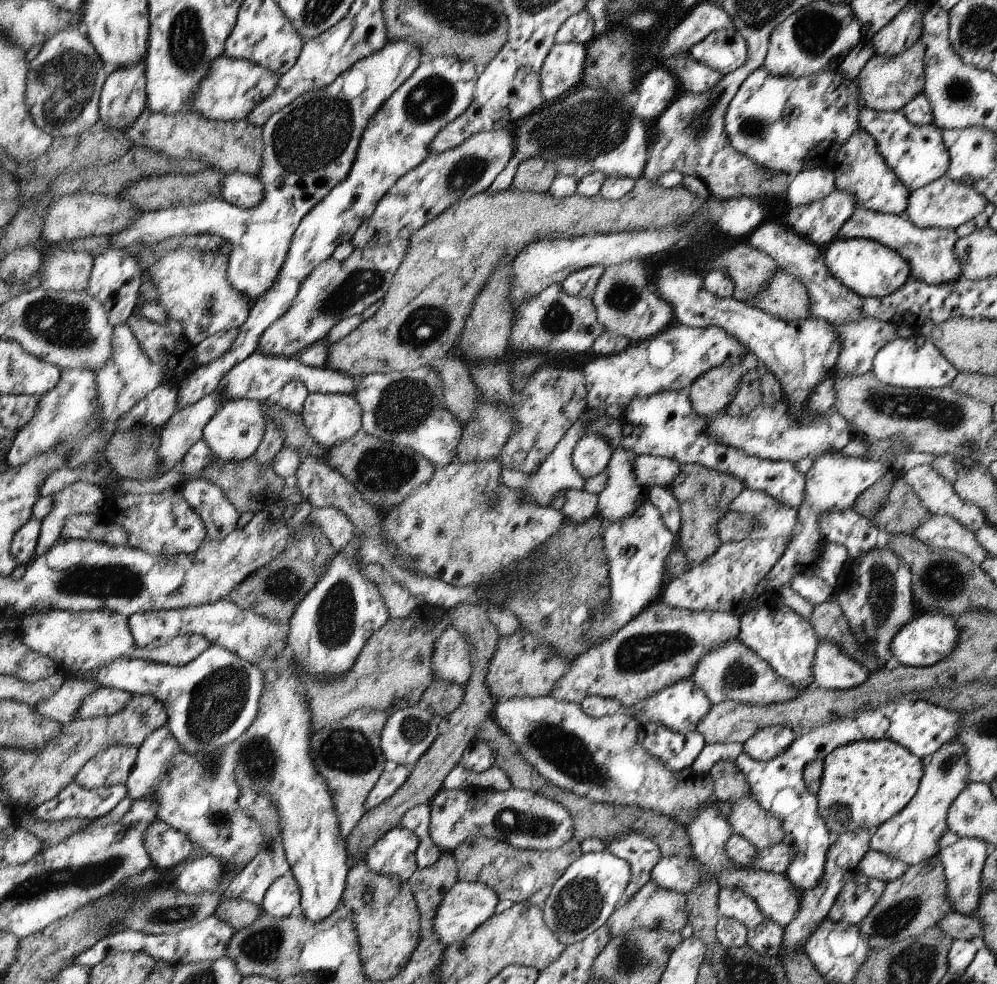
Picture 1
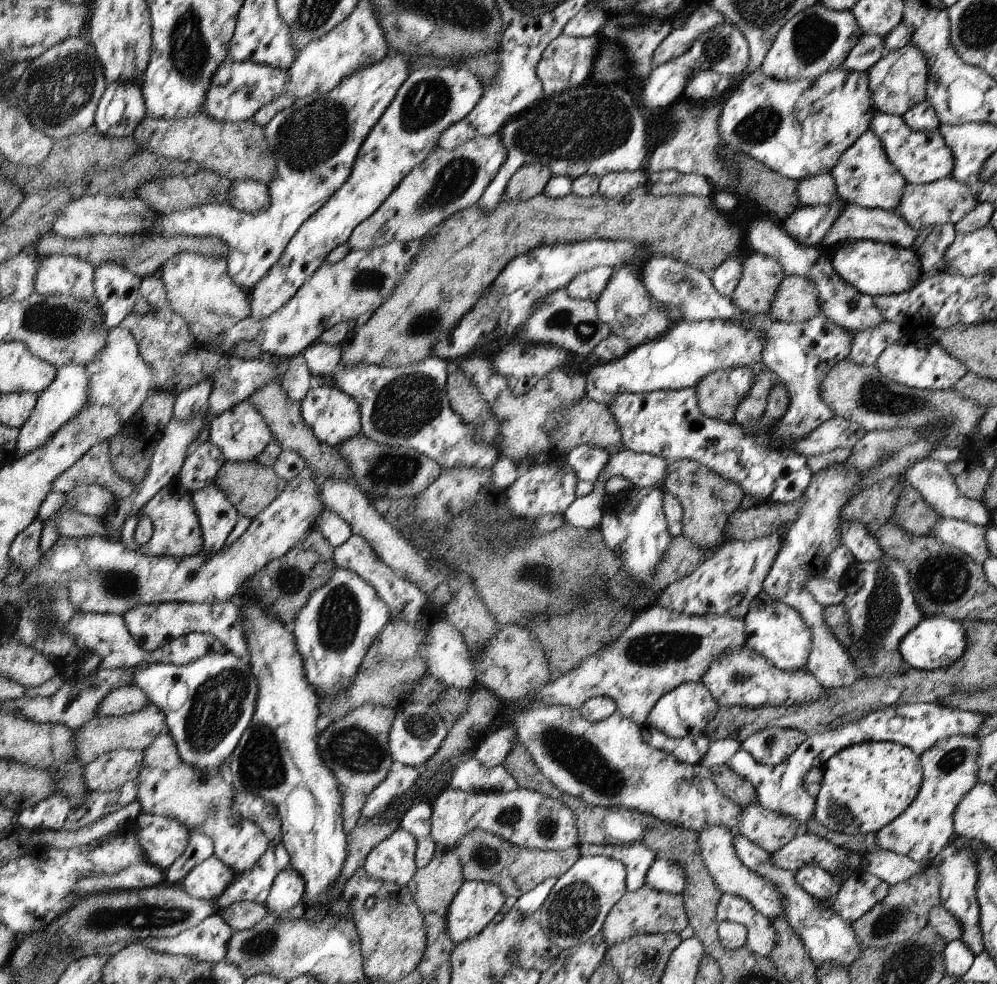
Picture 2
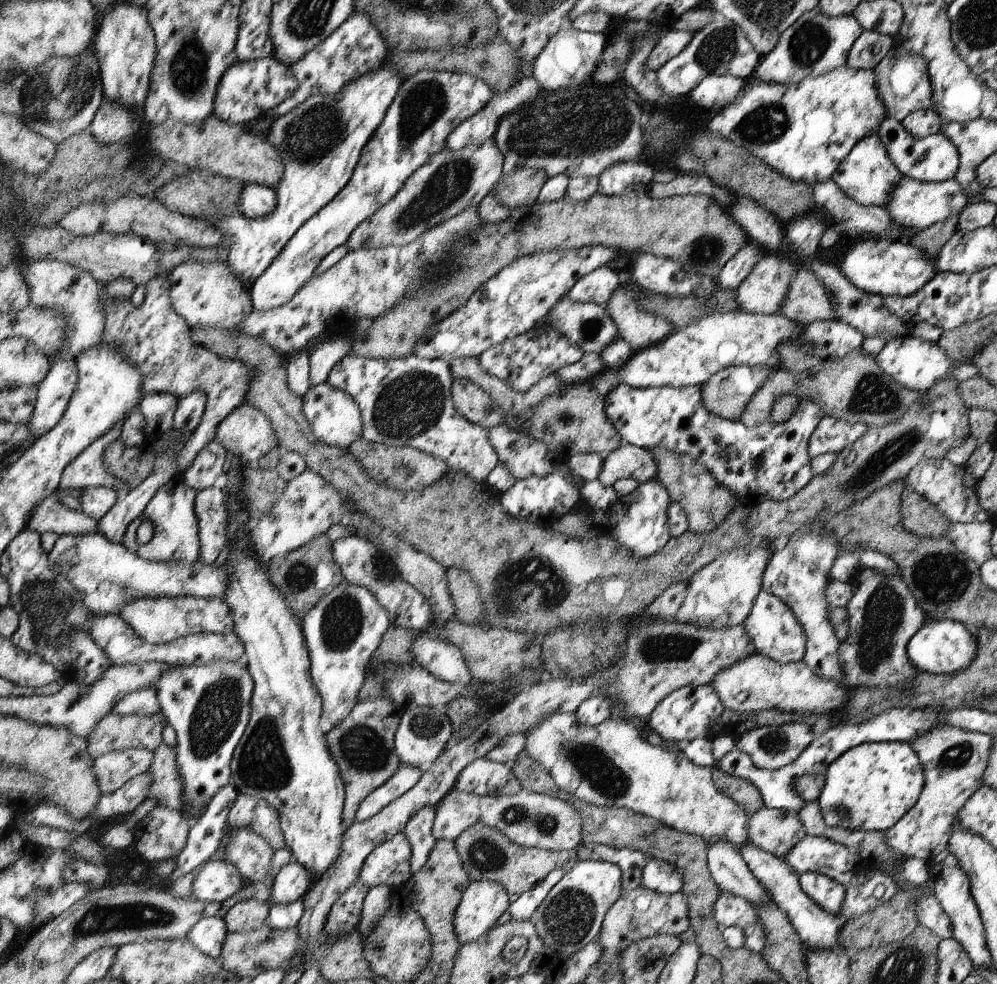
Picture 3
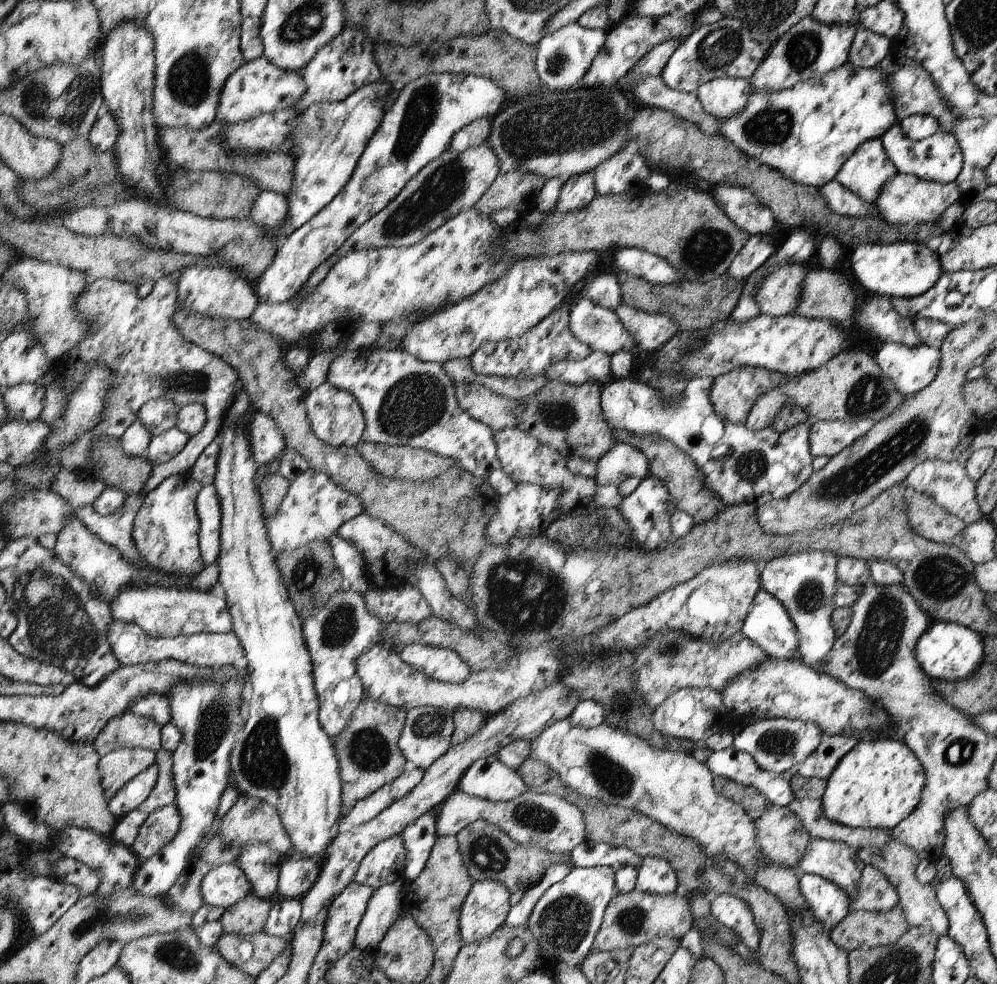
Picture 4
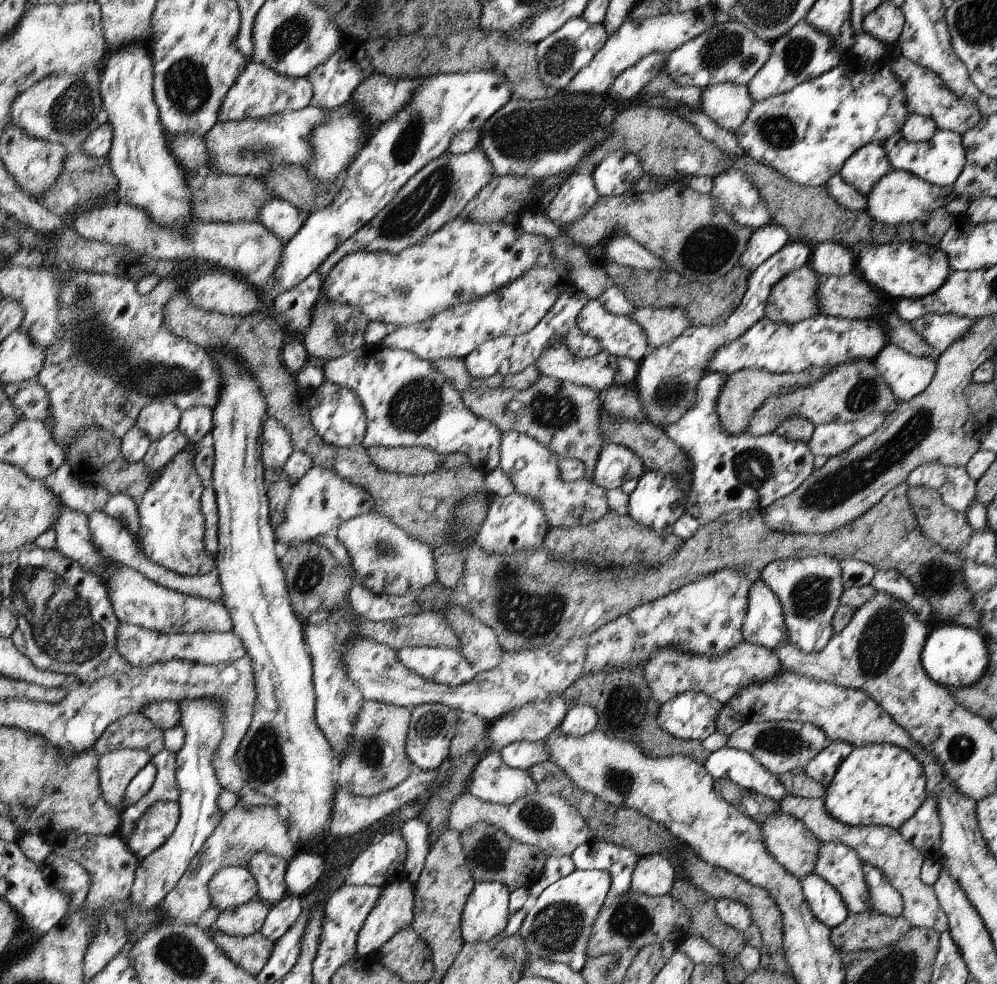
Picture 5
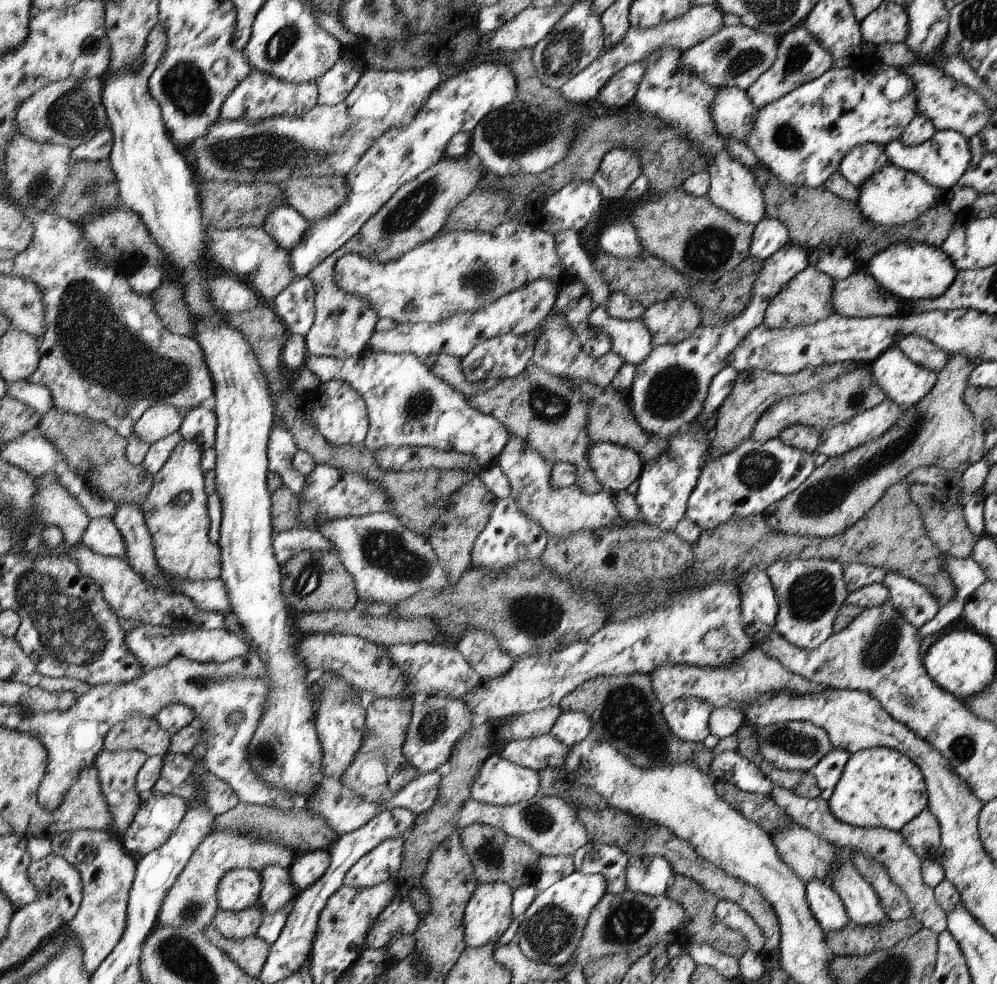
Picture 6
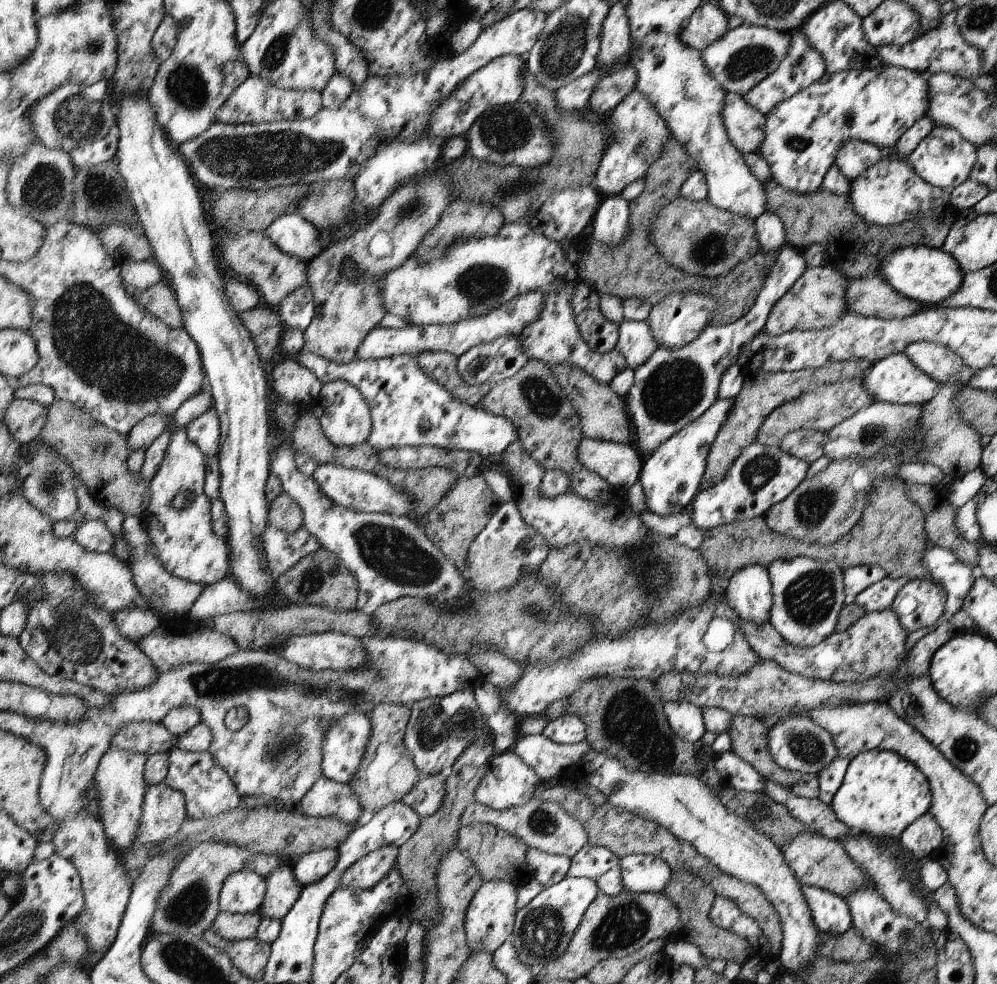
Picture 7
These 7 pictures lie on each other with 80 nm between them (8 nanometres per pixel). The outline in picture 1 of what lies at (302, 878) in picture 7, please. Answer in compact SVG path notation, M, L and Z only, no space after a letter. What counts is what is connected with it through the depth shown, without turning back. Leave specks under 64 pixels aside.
M292 872L276 880L267 890L263 898L262 913L268 913L276 918L284 918L298 911L302 891L298 880Z

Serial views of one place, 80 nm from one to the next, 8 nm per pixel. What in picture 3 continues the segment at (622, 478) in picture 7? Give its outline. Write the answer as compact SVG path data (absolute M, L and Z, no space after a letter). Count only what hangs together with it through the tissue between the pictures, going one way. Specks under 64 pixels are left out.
M622 442L618 448L609 452L597 482L613 486L620 478L634 478L639 483L656 479L657 470L654 457L648 449Z

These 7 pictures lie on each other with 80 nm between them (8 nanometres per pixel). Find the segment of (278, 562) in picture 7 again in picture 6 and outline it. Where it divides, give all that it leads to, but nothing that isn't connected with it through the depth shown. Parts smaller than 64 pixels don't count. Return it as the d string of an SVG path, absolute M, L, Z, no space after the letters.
M296 527L274 533L274 551L280 566L286 564L297 552L304 550L333 550L330 541L318 530Z

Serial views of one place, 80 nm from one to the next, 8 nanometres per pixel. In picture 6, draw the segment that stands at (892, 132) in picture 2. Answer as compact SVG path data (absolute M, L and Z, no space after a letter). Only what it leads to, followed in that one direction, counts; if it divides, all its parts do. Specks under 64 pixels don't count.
M954 129L937 130L936 134L922 144L909 147L898 139L886 145L888 162L894 163L909 171L914 171L941 189L954 189L960 182L964 173L967 172L972 158L972 150L969 140L959 131Z

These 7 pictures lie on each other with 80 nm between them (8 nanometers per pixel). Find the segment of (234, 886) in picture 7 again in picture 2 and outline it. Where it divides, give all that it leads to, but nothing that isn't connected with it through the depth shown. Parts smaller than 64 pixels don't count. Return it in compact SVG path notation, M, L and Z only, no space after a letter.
M212 855L195 866L180 884L190 896L214 902L231 888L236 877L232 867Z

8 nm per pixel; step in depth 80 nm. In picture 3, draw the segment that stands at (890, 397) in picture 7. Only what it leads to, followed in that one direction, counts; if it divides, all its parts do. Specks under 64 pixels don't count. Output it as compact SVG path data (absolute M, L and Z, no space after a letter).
M911 335L888 341L875 356L875 361L888 376L903 387L920 393L930 390L938 381L945 381L946 377L962 382L979 374L979 367L972 363L953 363L950 356L938 343L914 338Z

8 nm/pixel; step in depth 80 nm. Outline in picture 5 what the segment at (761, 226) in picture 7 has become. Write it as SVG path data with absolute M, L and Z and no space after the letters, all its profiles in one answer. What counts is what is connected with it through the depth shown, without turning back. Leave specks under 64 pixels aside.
M770 223L758 228L752 234L746 250L740 254L738 265L750 272L763 265L768 258L779 252L789 242L790 236L787 231L776 224Z

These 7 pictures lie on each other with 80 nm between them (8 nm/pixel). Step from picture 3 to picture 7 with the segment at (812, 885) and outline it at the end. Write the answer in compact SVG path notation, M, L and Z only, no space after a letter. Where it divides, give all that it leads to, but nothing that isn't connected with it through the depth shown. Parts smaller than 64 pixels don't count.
M802 884L802 888L820 934L841 935L854 926L850 904L842 896L820 887Z

